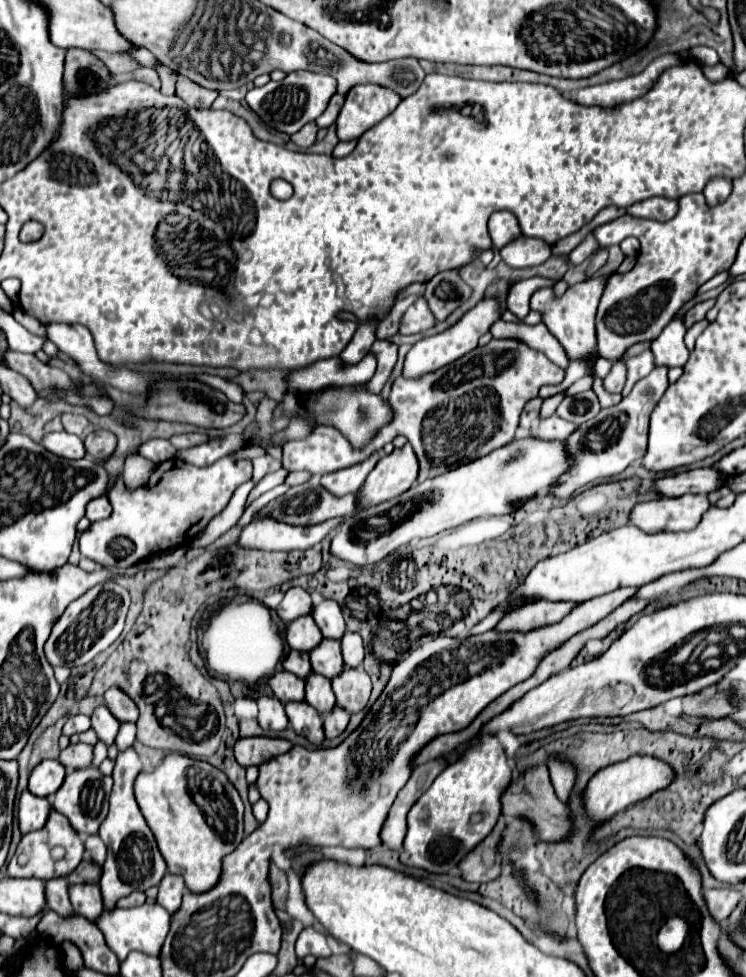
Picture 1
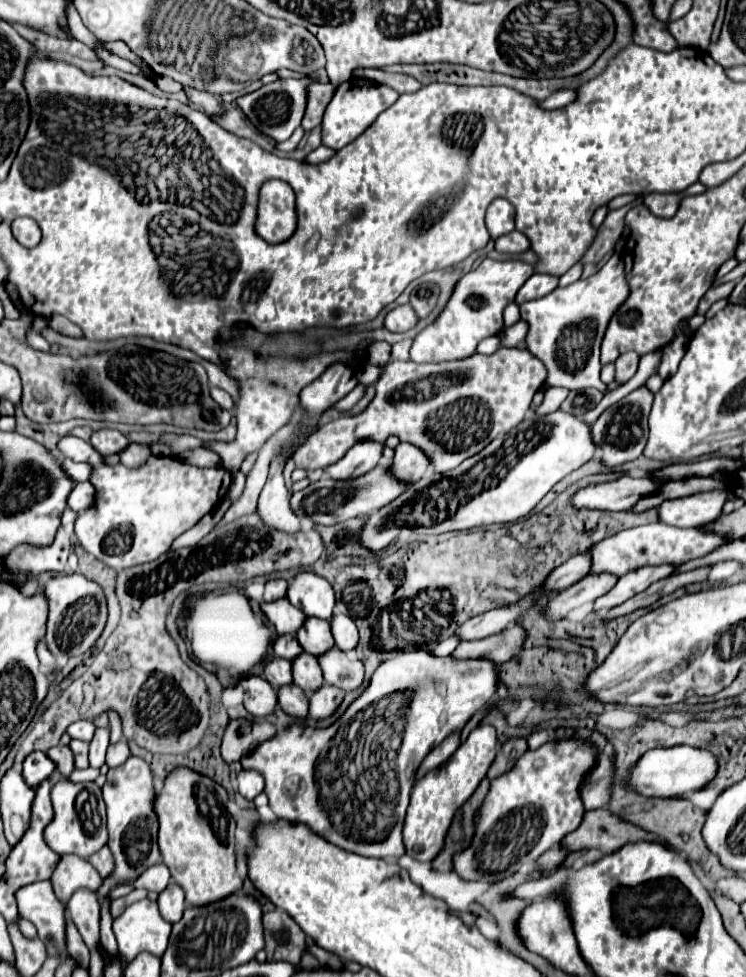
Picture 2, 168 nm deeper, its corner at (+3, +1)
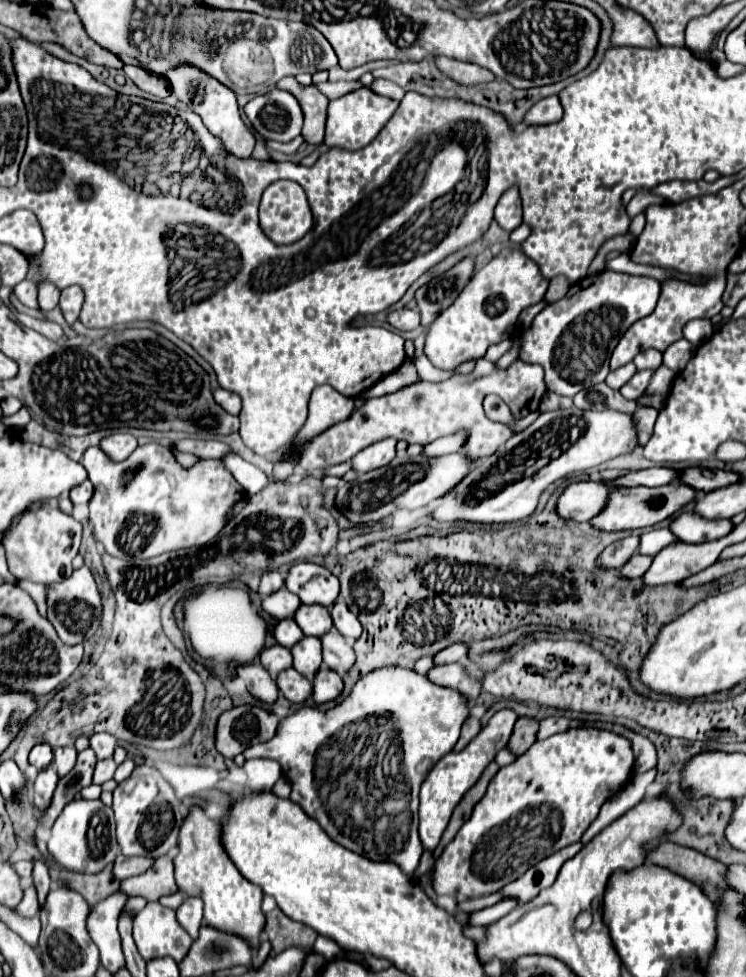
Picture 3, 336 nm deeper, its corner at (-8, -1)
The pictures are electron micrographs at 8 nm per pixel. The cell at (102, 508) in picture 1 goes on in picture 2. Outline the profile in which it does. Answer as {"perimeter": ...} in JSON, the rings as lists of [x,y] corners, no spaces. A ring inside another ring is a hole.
{"perimeter":[[[88,481],[76,483],[74,491],[70,491],[68,495],[68,507],[78,513],[78,511],[88,509],[92,503],[94,503],[94,487]]]}

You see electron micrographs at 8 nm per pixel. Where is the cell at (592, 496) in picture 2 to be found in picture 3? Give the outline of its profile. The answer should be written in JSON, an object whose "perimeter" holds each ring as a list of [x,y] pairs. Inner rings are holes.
{"perimeter":[[[581,481],[571,483],[559,497],[557,513],[563,519],[573,521],[591,521],[601,513],[607,505],[609,493],[613,493],[613,485],[605,483],[593,483],[593,481]]]}

